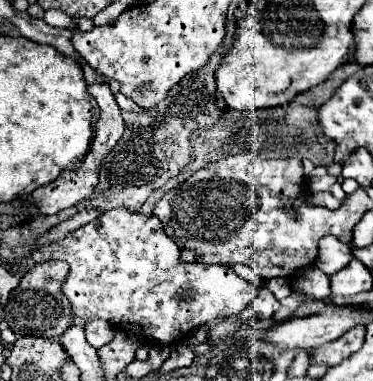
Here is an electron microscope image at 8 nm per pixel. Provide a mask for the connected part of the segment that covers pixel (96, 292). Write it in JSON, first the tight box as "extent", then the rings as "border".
{"extent":[32,206,256,346],"border":[[[124,206],[108,210],[94,222],[76,230],[74,234],[68,234],[58,242],[38,248],[32,254],[32,258],[34,262],[44,260],[68,262],[70,272],[66,282],[62,284],[62,290],[72,304],[74,316],[80,322],[100,318],[118,326],[120,330],[134,332],[144,342],[158,342],[162,346],[170,346],[188,338],[196,328],[208,324],[214,318],[244,312],[256,296],[256,288],[248,284],[244,278],[240,278],[228,266],[218,264],[202,266],[200,262],[182,262],[178,244],[164,234],[162,222],[158,222],[154,214],[144,216],[140,212],[130,212]]]}

